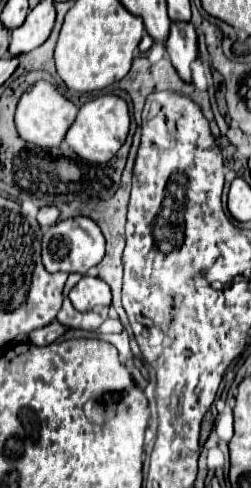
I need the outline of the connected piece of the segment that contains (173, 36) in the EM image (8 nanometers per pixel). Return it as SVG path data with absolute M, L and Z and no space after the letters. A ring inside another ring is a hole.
M172 24L170 36L166 40L166 50L178 76L190 84L192 82L192 62L198 56L198 36L192 24Z

